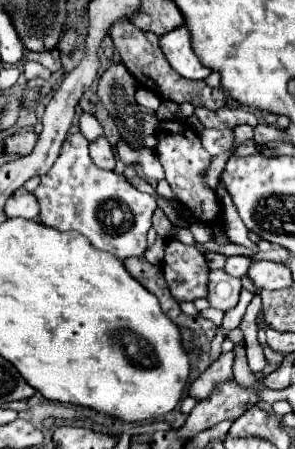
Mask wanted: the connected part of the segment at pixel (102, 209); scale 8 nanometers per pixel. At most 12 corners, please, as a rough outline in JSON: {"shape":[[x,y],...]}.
{"shape":[[67,135],[39,223],[141,257],[157,203]]}

